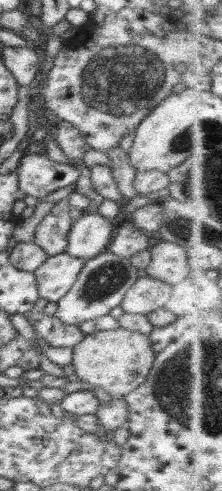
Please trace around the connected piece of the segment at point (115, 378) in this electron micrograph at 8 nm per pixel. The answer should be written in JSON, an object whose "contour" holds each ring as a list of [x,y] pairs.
{"contour":[[[122,327],[94,331],[72,347],[74,376],[92,388],[101,388],[112,396],[126,396],[138,388],[154,364],[154,351],[147,335]]]}

